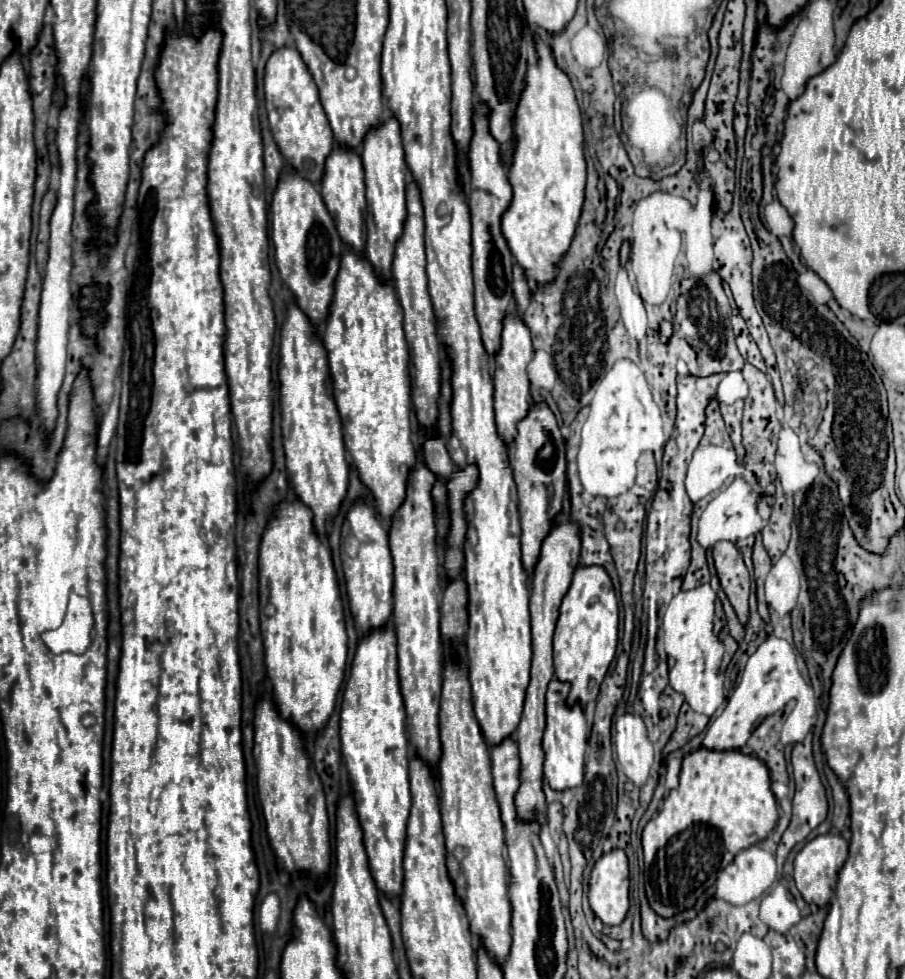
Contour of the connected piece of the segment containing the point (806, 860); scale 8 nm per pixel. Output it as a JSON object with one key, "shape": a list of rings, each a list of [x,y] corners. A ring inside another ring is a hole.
{"shape":[[[822,834],[816,836],[814,840],[810,840],[794,858],[794,880],[796,886],[802,894],[802,898],[808,904],[816,904],[816,906],[826,906],[828,900],[834,894],[834,884],[836,884],[836,876],[838,870],[844,866],[846,858],[848,858],[848,840],[842,838],[840,834]]]}

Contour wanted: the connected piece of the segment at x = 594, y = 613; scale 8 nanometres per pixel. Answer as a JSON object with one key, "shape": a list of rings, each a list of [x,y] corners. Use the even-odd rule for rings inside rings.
{"shape":[[[578,566],[566,592],[560,618],[554,632],[554,668],[556,678],[570,684],[570,694],[566,704],[574,706],[580,704],[586,708],[588,702],[594,702],[600,684],[608,672],[610,662],[614,660],[618,644],[618,602],[614,596],[614,588],[610,576],[600,566]],[[592,598],[598,602],[592,606]]]}

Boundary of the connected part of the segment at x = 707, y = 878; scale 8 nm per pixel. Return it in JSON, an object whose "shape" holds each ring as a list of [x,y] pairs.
{"shape":[[[700,748],[688,754],[682,762],[680,784],[664,798],[662,810],[652,818],[642,832],[644,848],[644,884],[646,896],[656,914],[674,918],[676,914],[694,908],[704,888],[714,886],[716,876],[724,870],[738,852],[764,840],[778,822],[778,804],[770,790],[768,768],[754,756],[744,756],[740,750],[714,752]]]}

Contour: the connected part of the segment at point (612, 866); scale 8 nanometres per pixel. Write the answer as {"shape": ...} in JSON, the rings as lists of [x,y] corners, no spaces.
{"shape":[[[616,848],[602,854],[590,872],[590,906],[594,914],[608,926],[620,924],[628,912],[628,858]]]}

